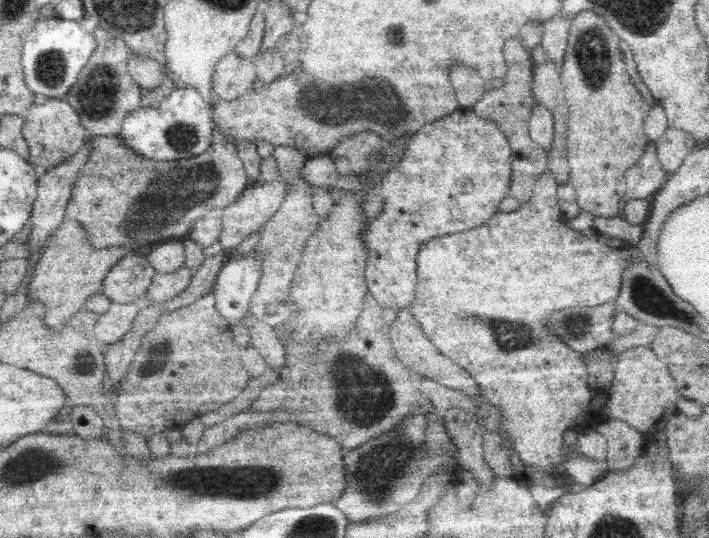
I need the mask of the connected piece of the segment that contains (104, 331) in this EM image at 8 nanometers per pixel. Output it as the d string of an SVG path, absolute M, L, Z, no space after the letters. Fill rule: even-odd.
M136 303L114 304L96 324L96 338L104 344L114 344L130 330L132 322L140 312Z

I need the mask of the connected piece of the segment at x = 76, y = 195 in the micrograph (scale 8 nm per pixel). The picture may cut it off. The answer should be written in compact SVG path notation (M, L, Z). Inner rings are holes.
M100 135L95 136L90 139L90 154L88 154L88 160L84 164L84 168L80 169L78 173L75 185L72 189L72 194L70 200L68 201L65 218L76 220L83 225L83 228L88 231L88 240L97 249L124 246L130 248L132 252L136 252L140 246L148 246L152 242L159 240L183 240L187 237L188 232L192 229L194 222L202 218L209 210L213 208L226 208L228 205L232 204L241 194L244 189L249 184L247 177L247 172L245 171L245 166L243 165L242 159L238 157L238 149L232 141L227 143L222 143L220 137L216 136L213 139L213 143L210 148L203 152L201 155L189 158L189 159L178 159L171 161L158 161L150 158L144 158L140 156L137 152L134 152L131 148L128 148L117 135Z

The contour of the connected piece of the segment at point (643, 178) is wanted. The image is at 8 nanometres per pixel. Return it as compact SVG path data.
M647 146L642 158L626 171L627 191L622 197L616 216L624 219L624 206L627 200L650 200L662 188L668 177L667 172L660 166L656 146Z

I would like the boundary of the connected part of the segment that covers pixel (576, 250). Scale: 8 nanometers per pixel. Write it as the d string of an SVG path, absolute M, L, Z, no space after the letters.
M546 169L536 181L530 200L522 203L518 210L510 212L496 213L491 220L484 222L477 228L458 232L454 234L445 234L429 240L422 244L417 256L417 285L416 298L412 301L410 308L414 318L420 322L422 331L426 336L438 346L438 350L444 355L454 356L454 360L458 360L458 365L466 369L474 381L478 383L478 393L486 403L498 405L500 413L502 413L502 422L504 433L509 434L509 438L513 443L515 452L519 458L531 468L552 472L559 463L564 462L563 454L563 436L567 430L575 430L578 433L594 428L601 424L601 421L608 418L614 418L626 422L629 426L636 429L637 432L649 435L663 422L663 415L671 404L676 403L680 396L677 390L675 380L670 374L669 368L664 361L658 358L649 346L632 347L628 352L622 352L618 356L616 368L614 368L614 384L608 392L594 392L594 402L592 402L592 390L588 386L588 368L586 368L586 356L574 352L568 344L560 342L560 338L556 338L550 330L544 328L544 320L564 308L574 308L574 306L600 306L608 300L614 300L620 294L620 286L622 286L622 276L626 270L626 266L636 258L641 256L639 245L632 244L630 241L615 239L611 236L602 235L600 232L594 232L592 236L586 236L582 231L576 231L571 228L565 219L561 208L559 207L556 177L550 169Z

